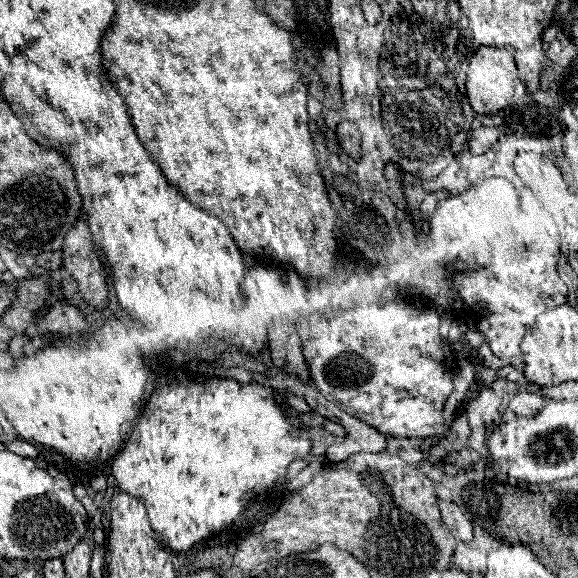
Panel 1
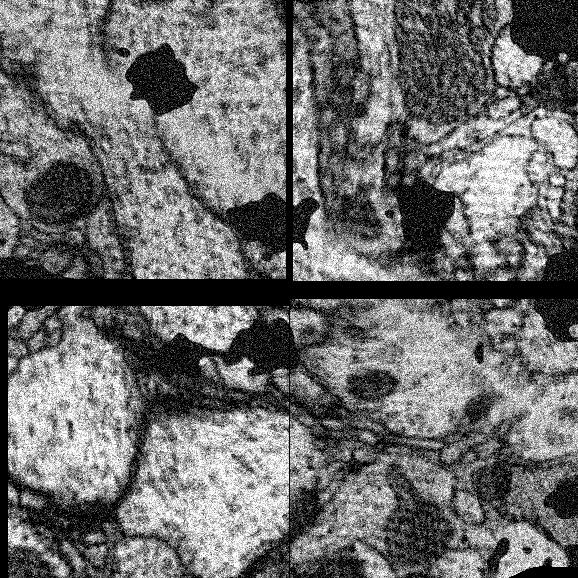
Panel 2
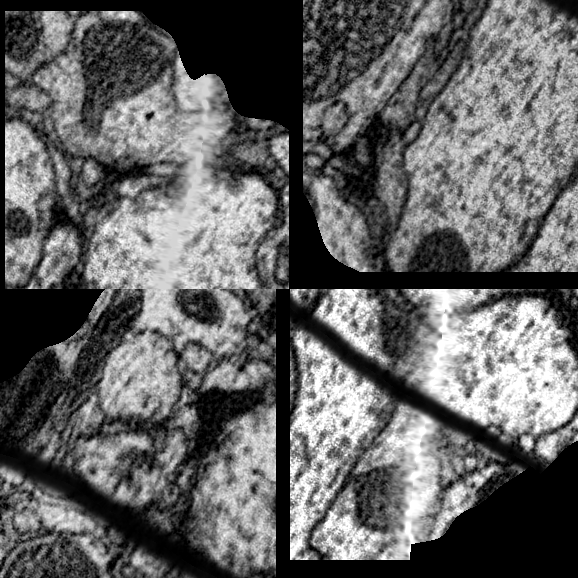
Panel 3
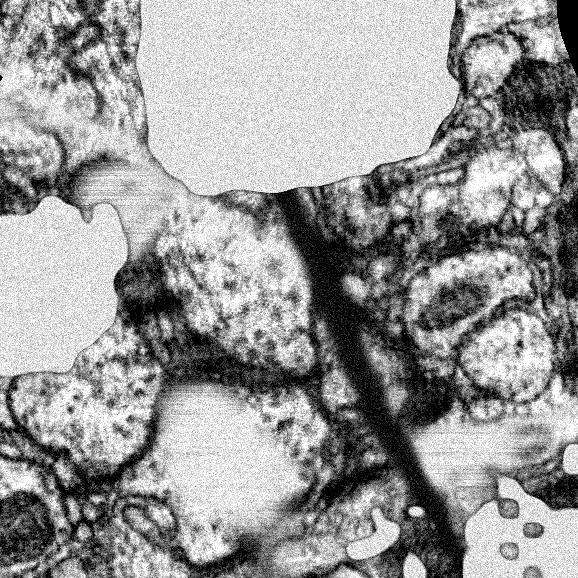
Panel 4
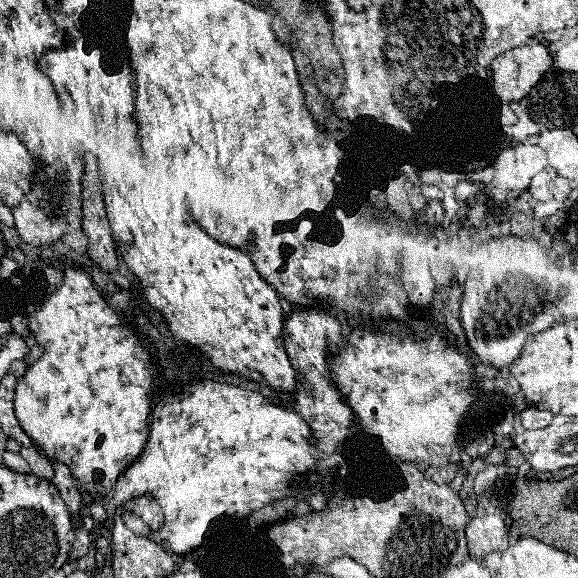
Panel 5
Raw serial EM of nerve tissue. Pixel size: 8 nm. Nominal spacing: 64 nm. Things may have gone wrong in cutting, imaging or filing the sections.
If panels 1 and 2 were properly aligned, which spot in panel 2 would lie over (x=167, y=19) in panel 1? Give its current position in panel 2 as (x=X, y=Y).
(x=153, y=4)

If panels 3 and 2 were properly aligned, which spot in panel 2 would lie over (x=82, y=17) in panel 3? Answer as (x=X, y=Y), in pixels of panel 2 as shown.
(x=463, y=535)

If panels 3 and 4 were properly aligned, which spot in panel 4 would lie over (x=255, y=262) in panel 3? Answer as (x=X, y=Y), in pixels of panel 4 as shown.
(x=164, y=505)

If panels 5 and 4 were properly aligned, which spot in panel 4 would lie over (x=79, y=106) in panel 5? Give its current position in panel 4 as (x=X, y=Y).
(x=117, y=94)

